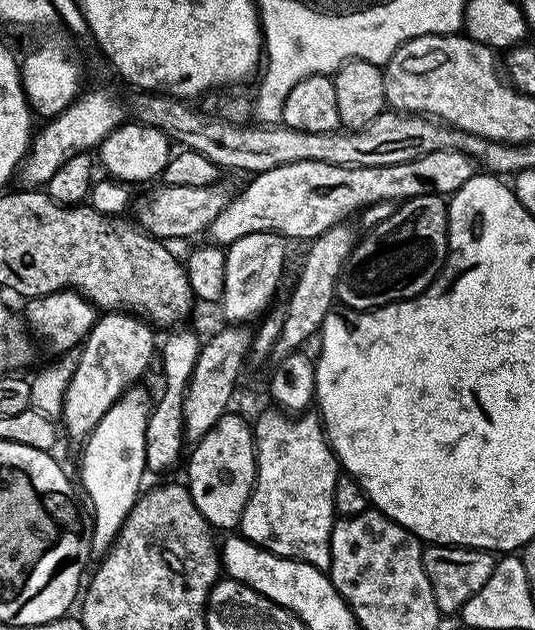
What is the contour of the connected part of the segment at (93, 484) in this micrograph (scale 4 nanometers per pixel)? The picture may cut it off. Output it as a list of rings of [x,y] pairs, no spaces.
[[[139,383],[127,389],[119,397],[118,402],[102,416],[100,423],[94,428],[94,432],[85,438],[83,444],[86,446],[82,449],[82,485],[80,481],[80,489],[85,500],[87,497],[91,507],[94,508],[94,529],[92,525],[92,532],[89,534],[88,540],[91,550],[98,555],[109,553],[115,538],[122,530],[122,525],[128,519],[132,507],[138,502],[144,489],[142,476],[147,476],[148,473],[145,461],[145,433],[152,408],[152,397],[150,399],[150,393],[144,386],[145,384]]]

